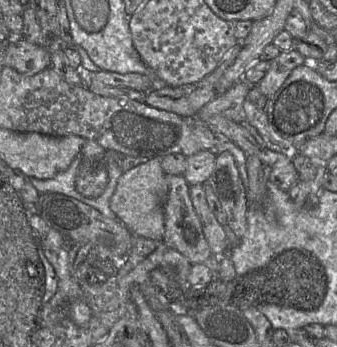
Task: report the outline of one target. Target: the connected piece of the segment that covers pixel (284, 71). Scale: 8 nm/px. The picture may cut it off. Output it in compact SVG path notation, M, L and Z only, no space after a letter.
M294 48L289 51L281 51L276 58L270 61L270 67L257 87L270 98L279 90L296 67L307 62L311 63Z

